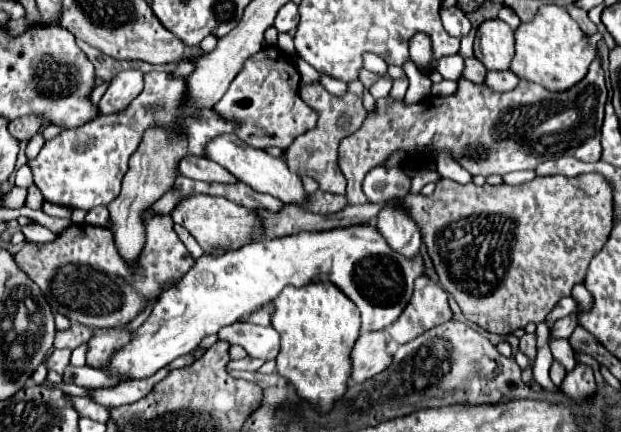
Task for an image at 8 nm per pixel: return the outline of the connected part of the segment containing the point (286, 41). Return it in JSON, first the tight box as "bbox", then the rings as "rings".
{"bbox":[277,33,295,54],"rings":[[[279,33],[277,46],[286,54],[293,54],[295,52],[294,40],[288,33]]]}

